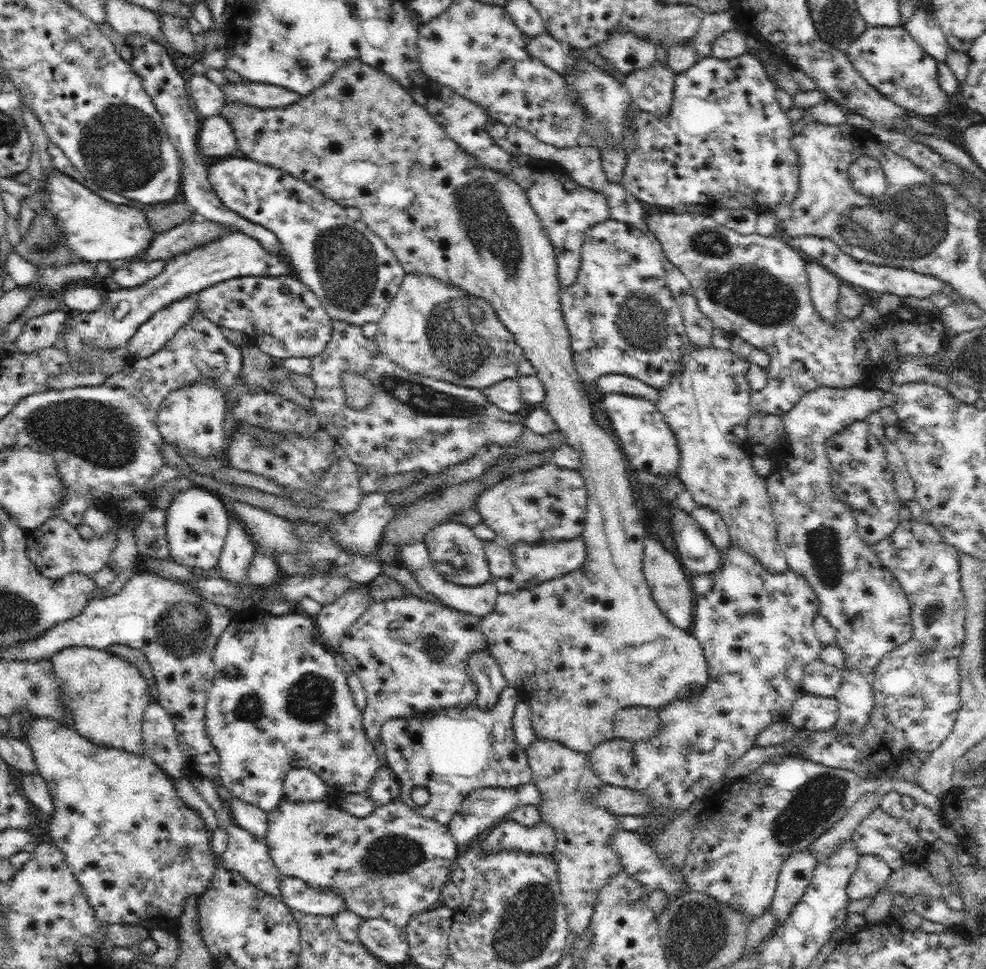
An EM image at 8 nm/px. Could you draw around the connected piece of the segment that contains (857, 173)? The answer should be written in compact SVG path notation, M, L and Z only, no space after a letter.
M864 154L850 164L848 178L853 189L866 197L879 198L887 187L882 165L876 159Z

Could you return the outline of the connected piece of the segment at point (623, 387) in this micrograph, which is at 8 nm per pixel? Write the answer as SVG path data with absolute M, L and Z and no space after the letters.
M608 374L598 378L593 388L598 386L604 394L620 393L625 395L636 395L656 402L659 399L659 390L636 378L624 374Z

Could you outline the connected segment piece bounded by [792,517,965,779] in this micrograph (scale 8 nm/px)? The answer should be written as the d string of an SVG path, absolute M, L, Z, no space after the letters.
M910 518L909 521L899 522L899 525L896 526L896 530L888 536L888 538L884 538L884 540L880 540L880 542L876 542L876 544L870 545L874 554L878 557L878 560L881 562L881 565L889 570L893 574L893 577L896 578L896 581L899 584L902 584L901 588L906 593L908 602L910 603L910 618L912 623L912 636L910 640L904 642L904 644L900 644L900 646L896 646L894 650L885 654L876 666L876 670L872 674L872 683L873 683L873 695L875 696L875 705L872 709L872 714L870 714L870 718L868 722L863 726L863 729L860 729L859 733L852 733L846 735L846 733L840 733L840 731L836 731L836 729L828 729L825 731L808 731L807 739L804 739L799 744L799 754L792 754L802 756L812 762L817 762L818 764L823 764L824 766L830 766L832 768L844 768L846 770L851 770L854 774L857 774L860 778L868 778L868 772L870 772L870 768L874 768L874 766L883 766L889 763L896 764L900 760L903 760L907 757L908 754L911 753L912 750L923 750L926 752L935 751L939 744L944 742L944 739L952 732L953 726L958 714L958 711L961 707L960 697L959 697L959 688L960 688L960 661L959 656L962 652L962 647L965 639L964 632L964 623L965 623L965 606L964 606L964 595L962 595L962 584L960 584L960 555L961 552L955 547L952 546L946 541L944 541L944 537L940 534L940 531L934 528L930 522L925 520L918 521L916 518Z

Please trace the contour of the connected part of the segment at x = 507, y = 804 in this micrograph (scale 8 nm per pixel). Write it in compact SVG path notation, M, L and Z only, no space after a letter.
M533 783L521 785L512 789L502 789L497 787L484 787L482 790L476 790L469 794L468 798L464 798L461 802L459 812L452 818L447 828L452 833L452 838L456 841L456 845L472 846L476 841L480 840L488 832L492 832L494 828L502 824L511 817L512 810L522 805L540 806L541 795Z

